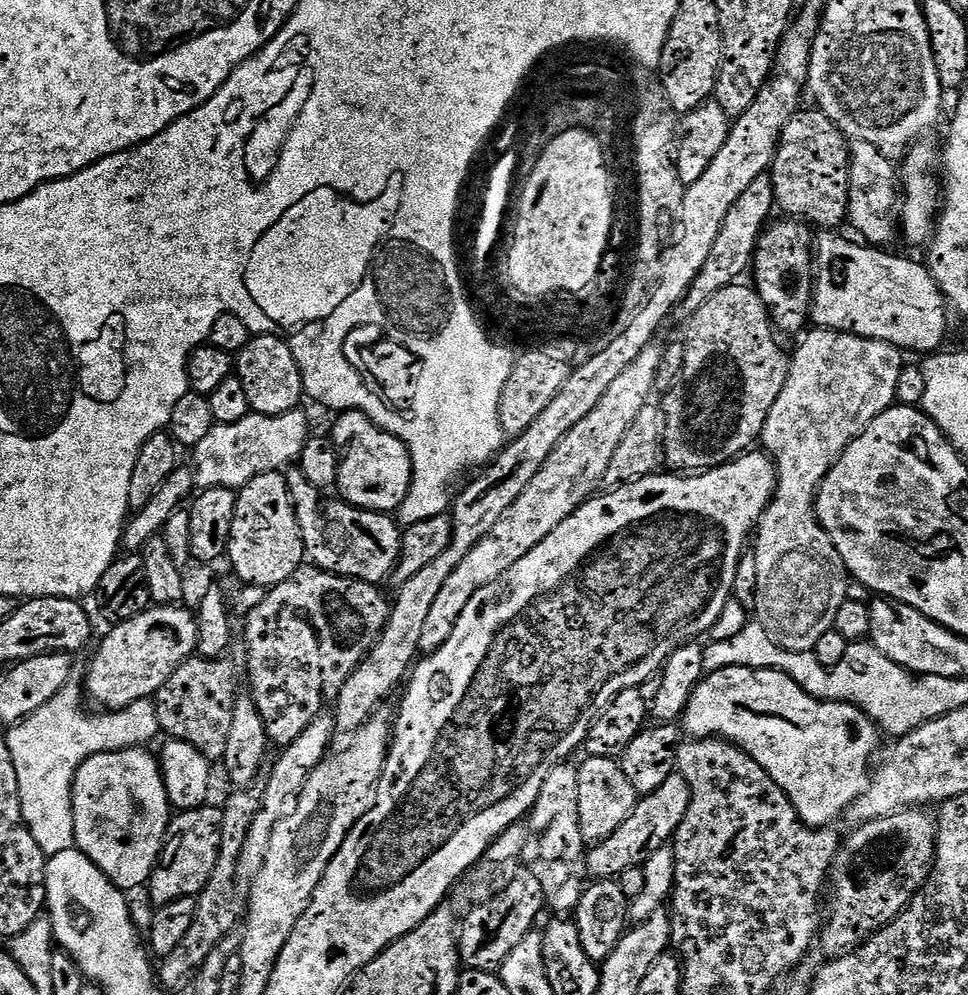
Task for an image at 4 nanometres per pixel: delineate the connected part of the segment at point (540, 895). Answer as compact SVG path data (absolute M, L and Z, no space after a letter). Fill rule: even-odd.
M521 871L513 875L508 885L498 895L483 904L475 905L468 917L463 917L458 928L460 962L465 969L499 973L502 962L506 962L510 950L518 946L526 934L537 927L536 919L546 908L546 893L541 877ZM521 875L521 876L520 876Z

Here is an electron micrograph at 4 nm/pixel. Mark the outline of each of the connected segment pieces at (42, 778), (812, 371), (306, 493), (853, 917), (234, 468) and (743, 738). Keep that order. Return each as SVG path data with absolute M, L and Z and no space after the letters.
M69 682L42 710L34 710L34 714L11 725L6 732L10 758L14 758L14 770L18 774L24 821L45 857L62 854L62 850L70 850L76 843L72 784L82 762L94 754L151 745L151 740L161 735L158 710L151 699L139 700L125 708L92 712L87 712L84 704L85 689Z
M810 332L797 346L796 353L791 353L789 376L765 420L762 448L776 466L776 493L772 495L772 501L754 532L754 551L758 562L755 615L772 641L788 652L813 651L818 638L835 629L838 606L849 599L850 573L844 567L835 542L816 516L816 493L840 455L872 425L874 418L897 403L900 367L905 359L901 349L881 340L867 340L849 332Z
M299 466L289 467L286 475L307 559L323 572L348 576L351 580L364 580L367 584L383 585L383 580L385 583L391 577L400 557L401 525L391 515L353 508L343 498L327 500L321 489L306 480Z
M908 809L905 812L898 812L894 815L887 816L884 819L872 820L870 823L866 823L860 828L853 829L845 837L845 840L841 843L841 847L835 856L835 861L832 863L832 870L830 873L830 918L825 921L823 928L818 936L819 947L824 947L826 951L832 952L828 954L847 954L860 947L865 941L873 935L873 933L880 931L886 925L891 924L893 920L900 916L908 906L909 902L912 901L913 897L920 892L920 888L929 879L932 873L932 868L935 864L936 859L936 836L939 832L939 825L937 819L926 813L925 809Z
M300 408L276 416L251 412L240 422L216 425L196 449L193 449L192 469L196 475L196 485L202 490L239 490L258 474L281 471L299 459L310 435L306 413Z
M730 666L709 672L682 712L682 728L689 737L719 738L739 746L774 778L805 824L817 830L839 821L868 789L868 763L882 737L881 729L862 709L835 700L817 700L774 668Z

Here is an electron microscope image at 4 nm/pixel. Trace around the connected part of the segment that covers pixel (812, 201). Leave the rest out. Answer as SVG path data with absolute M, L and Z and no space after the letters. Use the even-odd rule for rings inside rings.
M797 110L780 135L770 175L779 211L820 230L836 230L848 219L848 150L850 141L819 110Z

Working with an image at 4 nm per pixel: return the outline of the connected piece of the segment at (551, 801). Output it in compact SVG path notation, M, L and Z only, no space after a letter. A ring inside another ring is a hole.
M575 763L559 764L542 782L542 790L526 817L526 835L530 856L540 864L576 864L585 859L586 841L578 826L578 767Z

